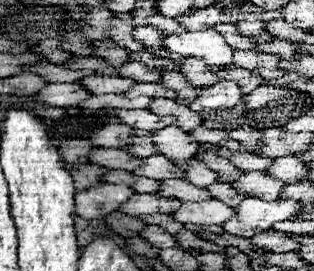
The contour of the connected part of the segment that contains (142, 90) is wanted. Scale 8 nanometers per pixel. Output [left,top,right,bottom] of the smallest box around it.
[125,82,177,98]

